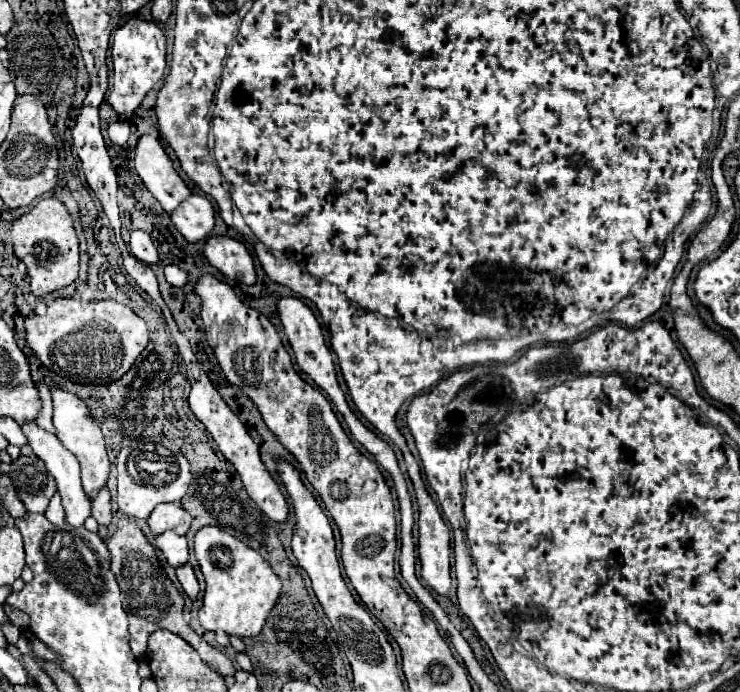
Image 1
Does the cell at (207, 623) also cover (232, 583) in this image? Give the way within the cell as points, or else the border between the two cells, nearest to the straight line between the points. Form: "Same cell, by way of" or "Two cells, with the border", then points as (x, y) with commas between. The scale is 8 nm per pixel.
Same cell, by way of (226, 607)

